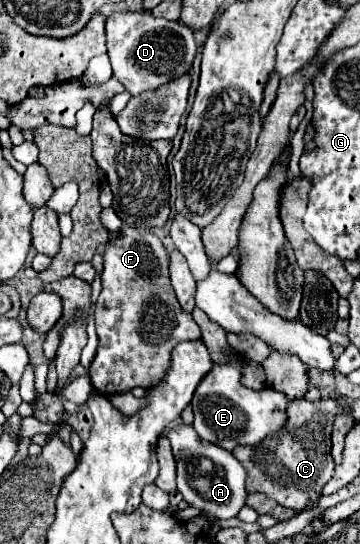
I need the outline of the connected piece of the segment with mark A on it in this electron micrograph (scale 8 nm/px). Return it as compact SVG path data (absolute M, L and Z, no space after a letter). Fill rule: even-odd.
M175 425L167 437L171 441L171 449L177 461L177 489L181 491L183 499L189 505L197 507L199 511L211 513L213 517L219 517L219 519L235 517L239 509L245 507L245 501L249 495L245 489L247 473L243 465L235 457L231 457L231 453L225 451L223 447L213 447L211 443L205 443L203 439L199 439L199 435L191 425ZM199 459L211 461L213 469L209 471L201 467Z

